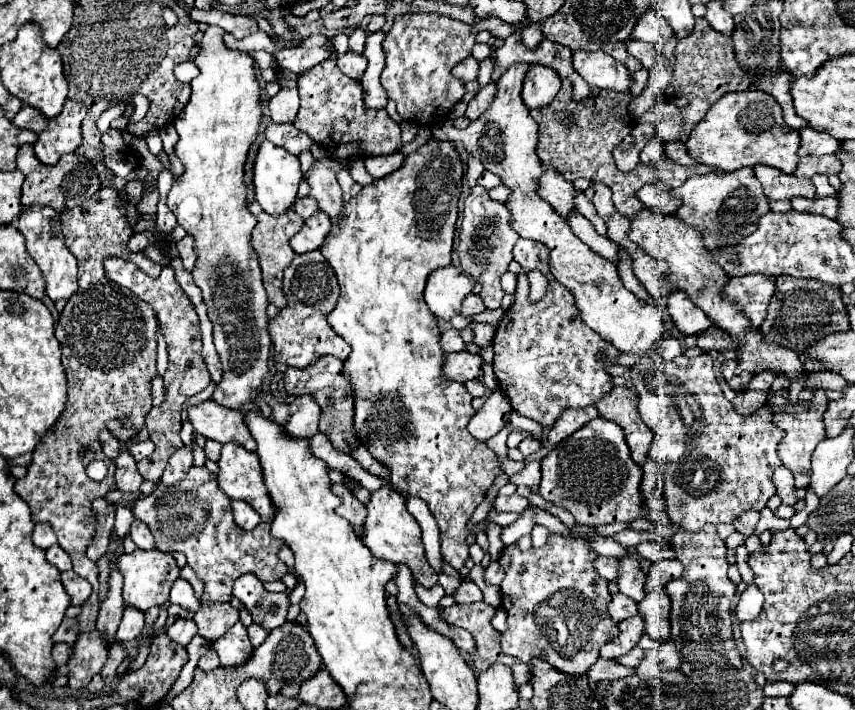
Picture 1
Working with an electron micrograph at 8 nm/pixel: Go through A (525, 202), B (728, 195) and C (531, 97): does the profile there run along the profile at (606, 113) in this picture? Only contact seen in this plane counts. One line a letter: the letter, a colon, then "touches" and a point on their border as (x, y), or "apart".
A: touches (537, 135)
B: touches (695, 174)
C: touches (551, 101)

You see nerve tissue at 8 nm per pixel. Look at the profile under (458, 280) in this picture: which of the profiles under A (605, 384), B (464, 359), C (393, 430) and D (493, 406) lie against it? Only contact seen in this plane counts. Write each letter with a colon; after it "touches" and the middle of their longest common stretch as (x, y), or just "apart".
A: apart
B: apart
C: touches (424, 288)
D: apart

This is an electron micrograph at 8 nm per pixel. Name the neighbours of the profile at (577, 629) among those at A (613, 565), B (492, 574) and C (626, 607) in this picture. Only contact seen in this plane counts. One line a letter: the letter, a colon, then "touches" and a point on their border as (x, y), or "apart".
A: touches (597, 570)
B: touches (503, 570)
C: touches (608, 612)

